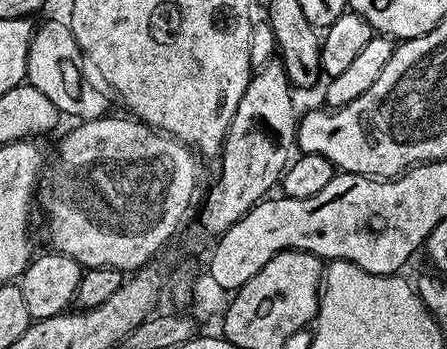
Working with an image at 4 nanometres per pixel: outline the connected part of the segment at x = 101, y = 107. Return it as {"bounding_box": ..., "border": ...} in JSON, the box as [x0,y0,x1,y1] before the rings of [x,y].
{"bounding_box":[26,18,109,120],"border":[[[52,18],[41,26],[39,23],[33,29],[30,52],[26,56],[27,85],[44,93],[54,103],[54,108],[60,110],[61,115],[68,117],[69,114],[70,117],[76,118],[72,120],[103,118],[109,113],[109,95],[99,85],[91,86],[84,79],[84,70],[80,67],[80,62],[82,63],[82,55],[67,21],[60,19],[59,22],[58,19]]]}

